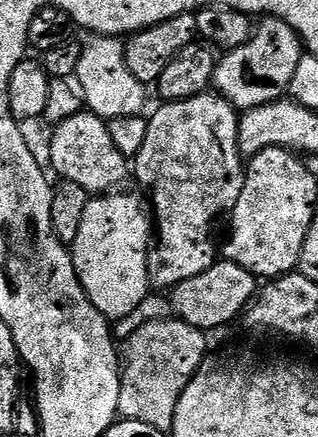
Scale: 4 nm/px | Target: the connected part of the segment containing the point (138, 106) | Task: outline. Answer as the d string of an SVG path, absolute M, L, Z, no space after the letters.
M110 34L83 35L80 47L82 60L78 60L76 79L82 84L84 105L99 118L111 120L122 116L141 116L145 113L144 105L148 102L145 83L134 80L130 68L126 68L124 42L119 37Z

